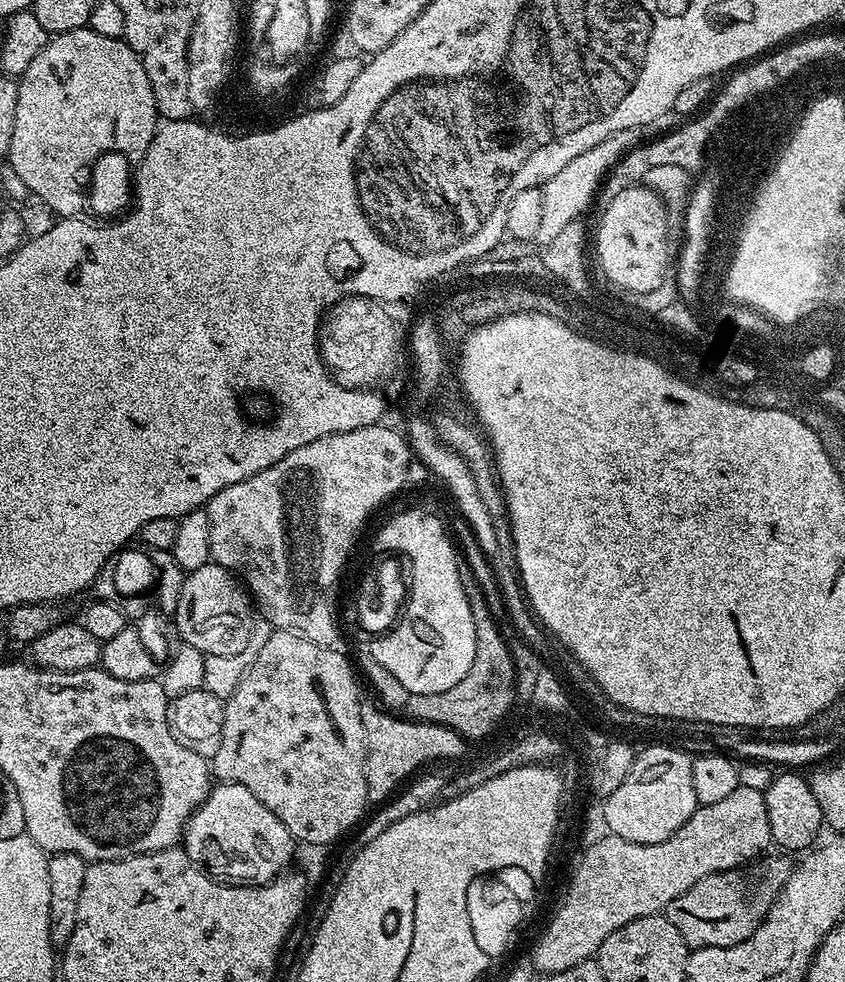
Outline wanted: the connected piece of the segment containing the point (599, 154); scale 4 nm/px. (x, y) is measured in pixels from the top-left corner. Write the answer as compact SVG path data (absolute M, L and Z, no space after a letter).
M667 112L654 122L646 122L642 126L626 126L626 130L618 130L610 134L610 138L602 138L598 146L590 146L590 150L582 150L578 158L570 158L554 178L550 178L542 186L542 223L538 229L535 243L546 246L554 242L555 236L575 220L581 219L584 211L592 204L592 199L598 196L602 185L611 172L613 166L623 158L630 150L634 150L640 144L646 144L650 140L655 140L657 136L663 136L677 127L678 116L675 112Z

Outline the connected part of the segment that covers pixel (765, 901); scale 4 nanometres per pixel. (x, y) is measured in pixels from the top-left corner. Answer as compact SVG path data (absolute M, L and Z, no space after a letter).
M763 860L751 866L733 868L729 873L710 874L694 882L686 894L678 894L678 898L668 904L668 920L674 922L678 934L682 934L689 949L734 946L738 942L746 942L746 938L758 930L793 870L793 865L784 860Z

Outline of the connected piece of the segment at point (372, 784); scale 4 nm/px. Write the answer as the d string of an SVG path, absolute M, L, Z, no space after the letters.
M364 702L360 706L364 719L364 773L368 798L373 805L383 805L401 785L411 781L423 769L420 768L423 764L432 764L435 760L456 760L463 754L466 741L454 730L401 718L373 704Z

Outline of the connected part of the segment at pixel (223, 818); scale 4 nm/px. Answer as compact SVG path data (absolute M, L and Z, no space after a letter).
M217 783L204 803L196 809L190 824L193 829L200 828L201 834L209 836L222 851L245 860L264 882L275 880L289 867L287 864L292 860L292 851L298 847L290 830L282 826L280 819L270 814L270 810L266 810L266 806L262 806L262 802L258 802L258 798L246 790L246 786L237 784Z

